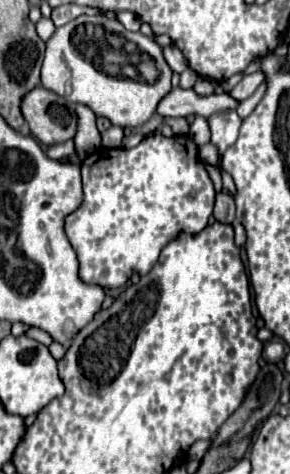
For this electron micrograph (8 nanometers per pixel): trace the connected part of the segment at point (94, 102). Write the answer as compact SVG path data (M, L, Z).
M83 16L57 28L55 34L51 36L51 40L47 42L47 52L45 52L45 60L43 60L43 70L41 70L41 84L45 88L49 88L51 92L57 92L59 96L63 96L69 102L79 102L89 106L97 116L105 116L111 120L111 124L115 126L129 126L129 128L137 128L143 126L151 116L155 116L157 112L157 104L171 92L171 76L173 70L169 68L169 64L163 58L161 46L155 44L151 38L139 34L139 32L129 32L125 34L125 38L129 42L135 42L135 46L145 52L153 64L153 76L155 80L131 80L131 78L113 78L105 72L101 72L91 60L87 60L73 44L73 34L77 30L77 26L83 24Z

